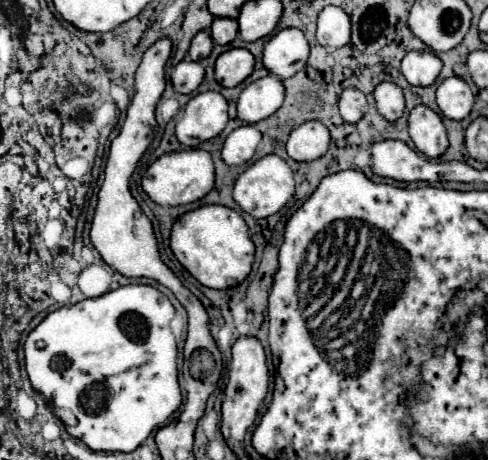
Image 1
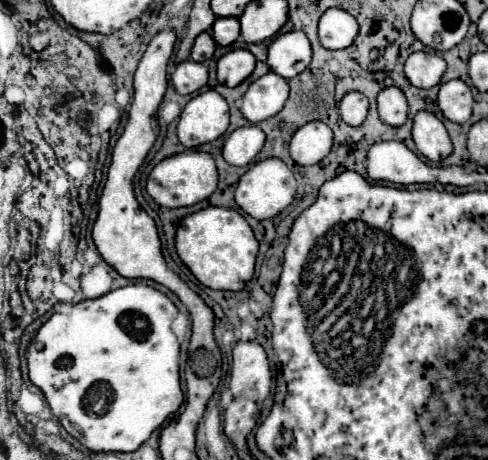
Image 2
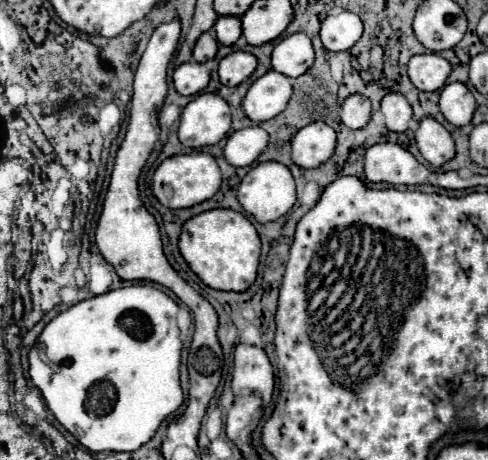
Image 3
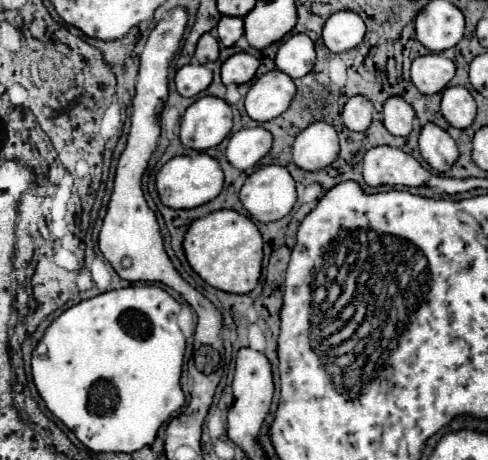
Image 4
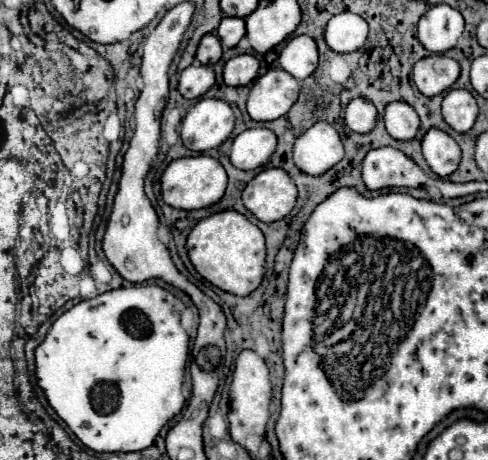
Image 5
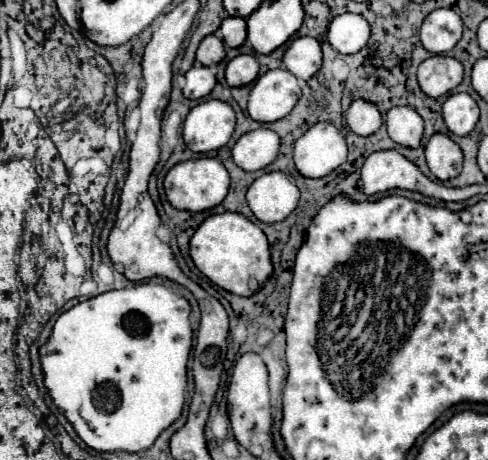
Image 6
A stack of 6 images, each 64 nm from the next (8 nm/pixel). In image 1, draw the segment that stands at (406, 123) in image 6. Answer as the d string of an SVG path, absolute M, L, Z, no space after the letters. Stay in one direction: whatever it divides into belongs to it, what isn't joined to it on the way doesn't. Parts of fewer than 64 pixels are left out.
M378 84L374 92L374 100L378 112L390 122L398 120L404 112L404 94L396 84Z

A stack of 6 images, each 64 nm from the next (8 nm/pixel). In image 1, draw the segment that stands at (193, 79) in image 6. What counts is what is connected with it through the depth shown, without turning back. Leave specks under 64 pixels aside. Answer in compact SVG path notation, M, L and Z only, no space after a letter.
M184 58L180 64L176 64L170 80L178 94L190 94L200 86L202 78L204 78L204 68L198 62Z

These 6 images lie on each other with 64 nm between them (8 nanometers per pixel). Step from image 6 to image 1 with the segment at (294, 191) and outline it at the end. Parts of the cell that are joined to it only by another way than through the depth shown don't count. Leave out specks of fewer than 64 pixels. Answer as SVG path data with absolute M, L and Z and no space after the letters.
M268 154L248 166L234 184L234 200L236 204L254 218L268 218L276 214L294 194L294 176L290 166L276 154Z

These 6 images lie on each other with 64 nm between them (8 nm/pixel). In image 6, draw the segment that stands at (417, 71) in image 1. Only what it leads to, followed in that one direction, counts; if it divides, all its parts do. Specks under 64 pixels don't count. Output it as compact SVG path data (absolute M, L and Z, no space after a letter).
M430 56L418 66L418 84L426 96L440 98L462 82L464 68L456 58Z

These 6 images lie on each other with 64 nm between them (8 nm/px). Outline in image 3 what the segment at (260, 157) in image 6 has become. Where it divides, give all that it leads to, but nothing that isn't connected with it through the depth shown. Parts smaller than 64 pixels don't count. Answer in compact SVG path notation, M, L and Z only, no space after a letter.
M248 126L236 130L228 136L224 146L224 156L232 166L250 166L264 152L268 144L268 134L258 126Z

